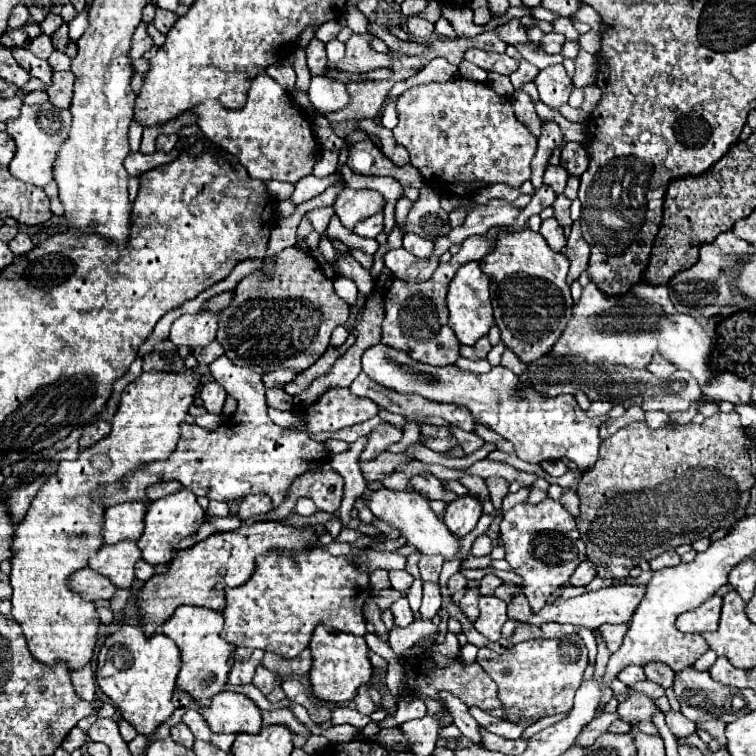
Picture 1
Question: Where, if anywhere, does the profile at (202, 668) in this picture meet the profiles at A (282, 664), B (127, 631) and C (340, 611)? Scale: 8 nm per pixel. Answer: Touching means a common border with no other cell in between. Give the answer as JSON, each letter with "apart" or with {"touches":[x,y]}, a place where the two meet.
{"A":"apart","B":{"touches":[179,655]},"C":{"touches":[221,630]}}

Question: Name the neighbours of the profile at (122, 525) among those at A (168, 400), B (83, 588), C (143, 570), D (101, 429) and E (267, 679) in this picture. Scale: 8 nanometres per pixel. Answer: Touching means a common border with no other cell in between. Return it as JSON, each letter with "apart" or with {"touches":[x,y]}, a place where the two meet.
{"A":{"touches":[102,527]},"B":"apart","C":"apart","D":"apart","E":"apart"}

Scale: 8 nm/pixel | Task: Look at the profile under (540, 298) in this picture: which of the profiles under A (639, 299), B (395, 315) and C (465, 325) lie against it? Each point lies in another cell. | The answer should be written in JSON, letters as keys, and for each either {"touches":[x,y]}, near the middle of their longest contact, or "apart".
{"A":{"touches":[563,330]},"B":{"touches":[497,238]},"C":{"touches":[489,291]}}

